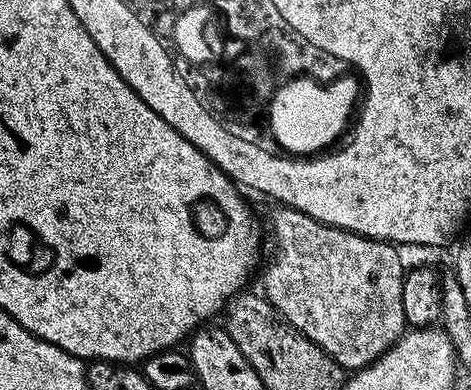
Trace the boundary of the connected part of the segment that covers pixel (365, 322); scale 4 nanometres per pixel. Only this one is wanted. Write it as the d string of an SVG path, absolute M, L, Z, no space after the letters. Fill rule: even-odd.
M286 206L272 208L275 208L271 212L271 232L275 235L275 253L271 256L271 265L263 272L262 295L267 298L284 320L290 323L300 334L304 335L305 338L311 339L321 348L324 354L331 356L344 370L368 368L374 360L381 359L399 341L399 337L403 335L408 327L401 300L405 265L403 266L403 260L399 257L400 249L385 240L374 240L372 236L362 236L344 228L334 228L332 224L321 224L312 216L306 216L304 212L298 212L295 208Z

